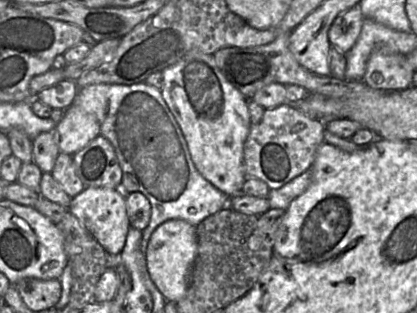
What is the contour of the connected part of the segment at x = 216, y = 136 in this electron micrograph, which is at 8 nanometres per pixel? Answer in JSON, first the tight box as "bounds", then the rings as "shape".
{"bounds":[161,51,251,198],"shape":[[[190,51],[161,73],[162,97],[184,135],[196,169],[230,198],[242,195],[244,143],[251,127],[249,100],[227,80],[209,54]]]}

